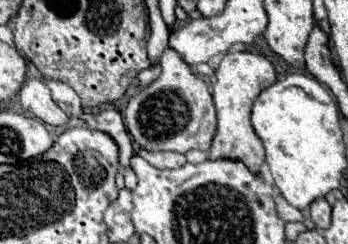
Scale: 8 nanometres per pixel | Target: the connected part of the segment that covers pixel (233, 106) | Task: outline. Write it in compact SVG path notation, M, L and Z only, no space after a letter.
M228 52L224 54L220 66L216 68L216 80L212 84L212 96L218 112L218 132L214 136L212 148L208 152L210 158L234 158L242 160L252 172L260 172L260 164L264 162L264 146L250 124L250 110L256 96L276 82L276 70L268 58L262 58L254 52Z

